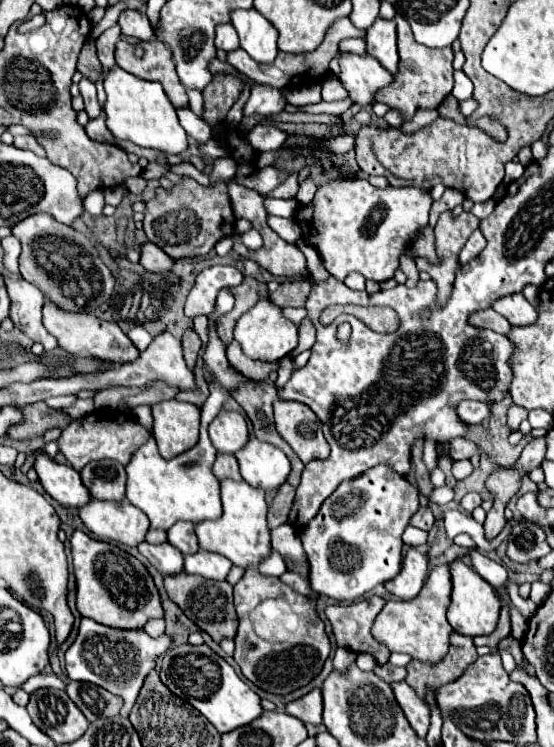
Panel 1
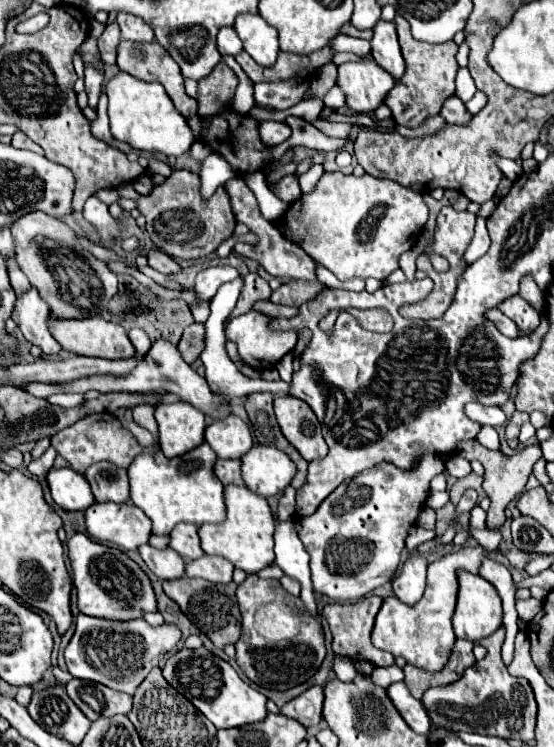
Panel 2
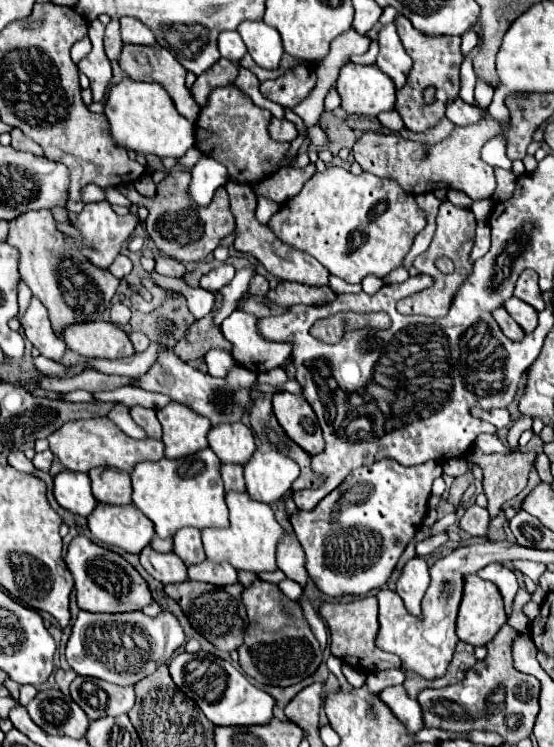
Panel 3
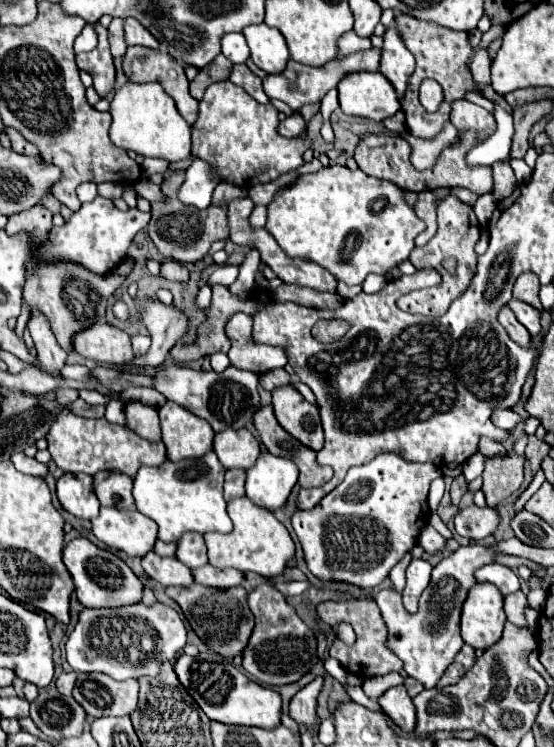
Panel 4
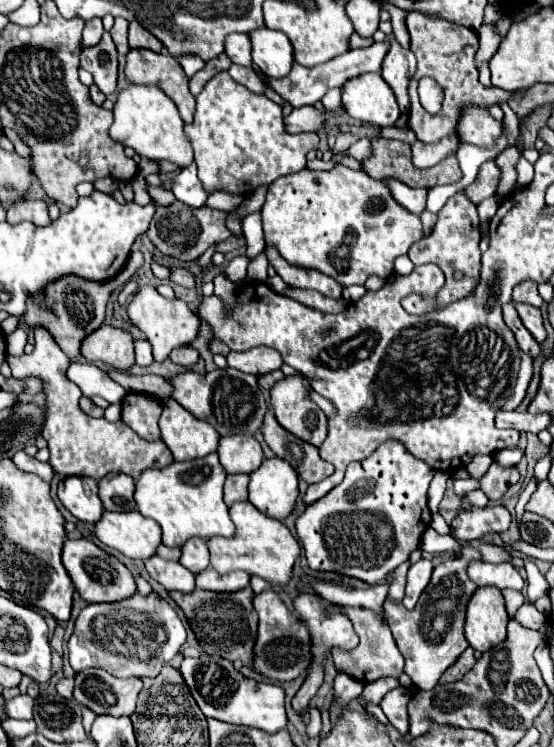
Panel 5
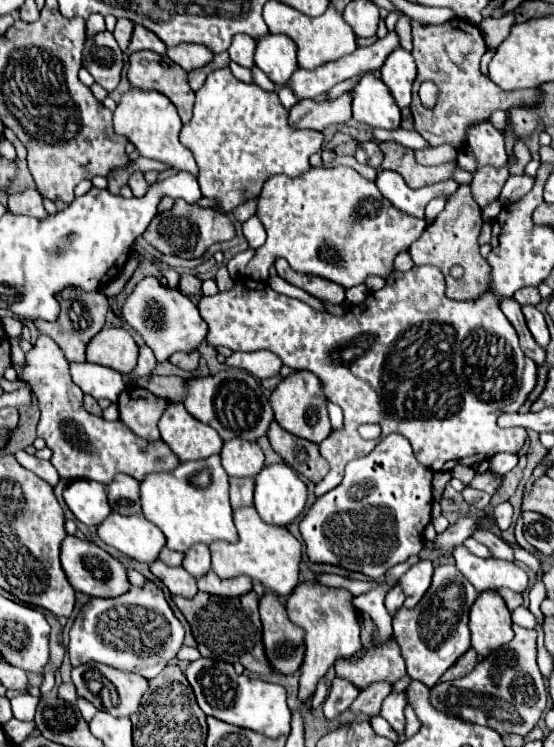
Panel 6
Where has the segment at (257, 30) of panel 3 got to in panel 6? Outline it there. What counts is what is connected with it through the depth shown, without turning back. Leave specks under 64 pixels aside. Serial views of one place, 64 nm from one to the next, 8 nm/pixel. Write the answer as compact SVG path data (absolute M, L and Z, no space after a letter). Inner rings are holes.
M268 34L258 40L254 62L276 84L286 86L294 70L298 68L298 50L294 40L282 34Z

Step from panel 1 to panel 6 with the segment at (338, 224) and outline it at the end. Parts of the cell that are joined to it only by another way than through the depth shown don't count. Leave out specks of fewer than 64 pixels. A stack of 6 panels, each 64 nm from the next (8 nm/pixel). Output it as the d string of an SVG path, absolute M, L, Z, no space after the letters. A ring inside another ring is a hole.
M338 166L338 168L310 168L306 174L302 174L302 176L298 176L298 178L288 178L288 176L282 176L282 174L270 176L270 178L264 182L264 188L262 188L262 192L260 192L260 196L258 196L256 216L258 216L258 220L264 224L266 234L268 234L268 240L266 240L264 246L260 246L260 248L256 250L256 256L248 262L248 266L246 266L246 276L254 278L254 280L260 280L260 282L266 282L266 280L268 280L268 270L270 270L270 266L272 266L278 258L284 258L284 260L288 260L288 264L290 264L296 272L300 272L300 274L312 274L312 276L322 276L322 278L332 280L332 282L336 282L336 284L340 284L340 286L344 286L344 288L352 288L352 286L364 284L366 276L372 276L372 274L386 278L386 276L394 270L394 258L396 258L400 252L408 250L410 244L412 244L412 242L422 234L422 230L426 228L426 220L410 218L408 214L402 214L400 210L396 210L396 208L380 194L380 190L378 190L378 186L376 186L374 182L368 182L368 180L362 178L356 170L346 168L346 166Z

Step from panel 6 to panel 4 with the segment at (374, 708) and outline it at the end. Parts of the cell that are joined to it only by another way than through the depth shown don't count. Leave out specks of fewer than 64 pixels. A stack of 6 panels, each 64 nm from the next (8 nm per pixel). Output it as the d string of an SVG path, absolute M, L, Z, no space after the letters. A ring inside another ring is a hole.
M386 674L382 678L370 678L370 680L364 680L362 684L362 690L368 698L372 700L378 700L386 690L398 686L398 684L404 684L404 678L400 674Z

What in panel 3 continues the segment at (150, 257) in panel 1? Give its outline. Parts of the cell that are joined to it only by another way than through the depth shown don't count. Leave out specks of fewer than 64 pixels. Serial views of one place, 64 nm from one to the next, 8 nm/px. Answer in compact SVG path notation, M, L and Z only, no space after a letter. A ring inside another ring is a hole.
M158 256L156 258L156 272L162 276L170 276L170 278L182 278L186 274L186 266L178 260L168 258L168 256Z

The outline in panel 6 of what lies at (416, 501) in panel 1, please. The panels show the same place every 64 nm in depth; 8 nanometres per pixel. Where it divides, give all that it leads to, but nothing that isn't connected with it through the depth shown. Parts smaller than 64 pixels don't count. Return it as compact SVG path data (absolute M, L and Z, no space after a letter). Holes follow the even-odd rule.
M390 434L386 438L380 440L380 444L364 458L358 458L358 460L352 460L348 466L346 466L346 476L344 476L344 482L340 482L340 486L336 486L334 490L326 492L324 496L320 496L316 500L316 504L306 512L306 516L300 520L300 534L306 542L306 554L312 562L328 562L328 564L338 564L346 570L352 570L352 572L362 572L374 580L382 580L384 574L400 564L400 562L406 562L410 556L416 556L420 554L420 550L424 548L424 538L422 538L422 532L426 528L426 524L430 522L430 512L432 512L432 472L428 468L424 468L412 454L412 446L410 442L406 442L406 438L402 438L400 434Z

